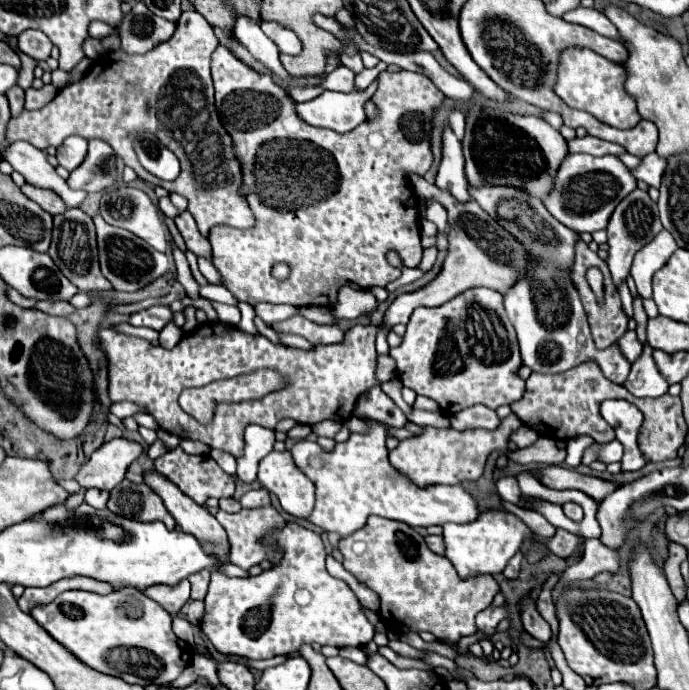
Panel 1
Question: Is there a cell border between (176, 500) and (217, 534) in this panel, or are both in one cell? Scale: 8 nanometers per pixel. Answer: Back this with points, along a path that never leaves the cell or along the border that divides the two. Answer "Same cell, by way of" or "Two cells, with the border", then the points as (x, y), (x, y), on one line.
Same cell, by way of (190, 509), (213, 534)

